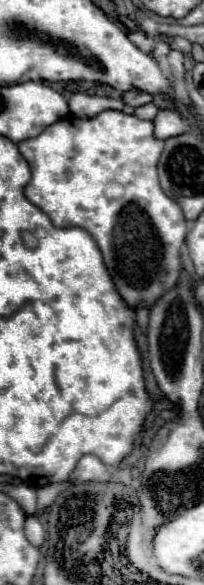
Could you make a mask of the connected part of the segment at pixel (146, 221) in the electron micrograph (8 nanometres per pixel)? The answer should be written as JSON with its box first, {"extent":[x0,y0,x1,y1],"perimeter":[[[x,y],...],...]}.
{"extent":[18,110,186,308],"perimeter":[[[102,110],[94,118],[66,116],[54,122],[54,126],[48,126],[40,136],[18,144],[18,150],[32,170],[32,180],[24,188],[26,198],[46,212],[58,228],[80,226],[94,236],[120,296],[132,308],[138,308],[142,302],[152,306],[178,282],[182,270],[180,252],[186,238],[186,220],[180,206],[170,200],[158,184],[156,164],[162,146],[164,142],[154,138],[154,124],[150,120],[120,110]]]}

